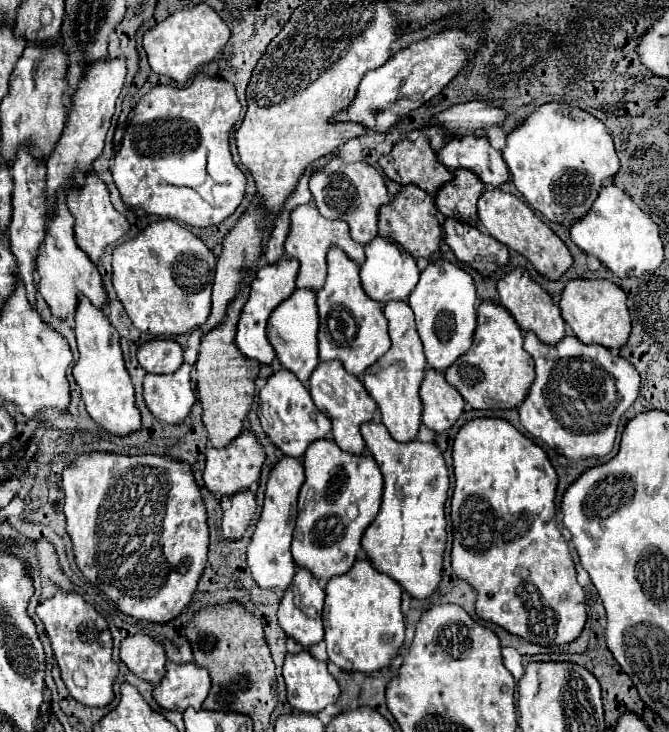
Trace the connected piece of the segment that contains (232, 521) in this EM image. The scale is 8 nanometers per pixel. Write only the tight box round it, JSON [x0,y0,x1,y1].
[222,490,256,540]

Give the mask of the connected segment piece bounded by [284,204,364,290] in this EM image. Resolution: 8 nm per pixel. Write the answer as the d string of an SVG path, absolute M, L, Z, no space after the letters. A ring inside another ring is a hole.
M304 204L298 206L292 214L290 214L290 234L286 238L284 250L286 250L286 258L288 260L298 260L300 268L298 268L298 276L296 276L296 286L298 288L310 288L310 290L318 290L324 284L326 278L326 252L332 244L338 244L354 262L362 264L364 262L364 250L358 242L352 242L352 236L346 228L346 222L342 220L326 220L316 206L312 204Z

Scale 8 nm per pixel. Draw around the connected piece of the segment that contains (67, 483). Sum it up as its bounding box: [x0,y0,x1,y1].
[62,452,208,624]

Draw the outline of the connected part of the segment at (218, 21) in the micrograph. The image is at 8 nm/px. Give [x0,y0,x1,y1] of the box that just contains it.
[144,4,230,84]

